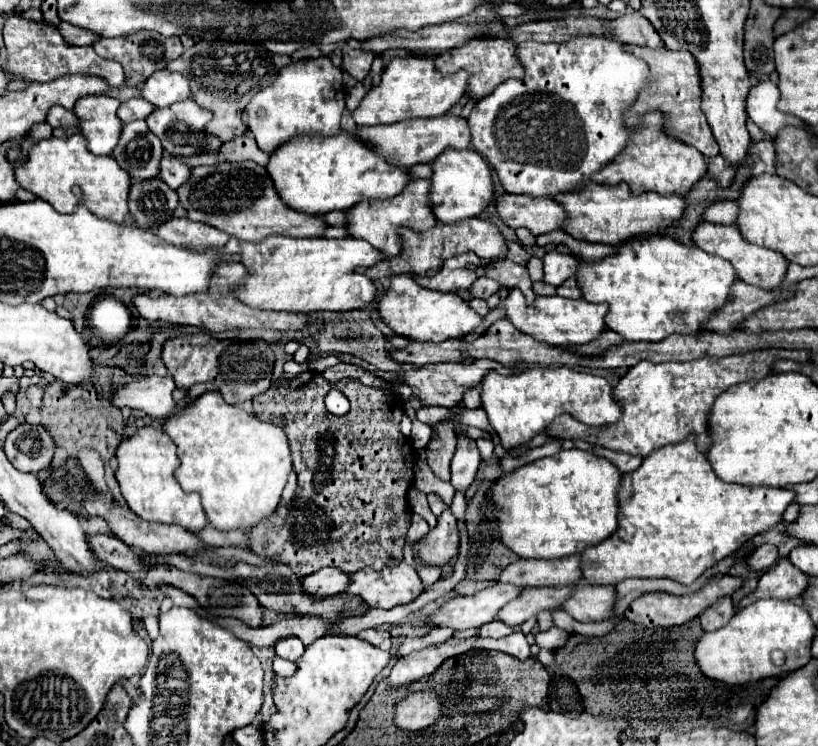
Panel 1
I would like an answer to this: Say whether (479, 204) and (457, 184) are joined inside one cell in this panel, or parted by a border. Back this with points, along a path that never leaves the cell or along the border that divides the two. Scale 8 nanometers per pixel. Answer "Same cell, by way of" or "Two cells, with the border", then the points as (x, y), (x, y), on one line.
Same cell, by way of (470, 199)

